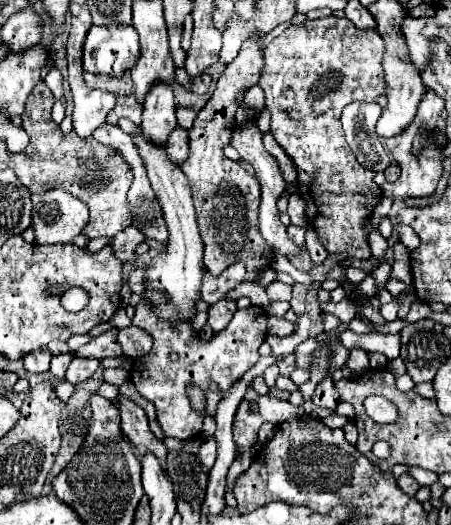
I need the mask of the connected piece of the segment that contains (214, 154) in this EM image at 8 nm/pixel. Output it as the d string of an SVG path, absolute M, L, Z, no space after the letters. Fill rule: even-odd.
M252 34L252 38L248 38L248 42L244 42L240 54L234 58L234 62L230 62L226 66L226 70L220 74L214 94L210 96L206 106L198 112L198 116L194 120L194 126L190 128L190 154L184 160L184 164L180 166L182 172L186 174L188 182L190 182L190 188L192 188L196 216L198 216L198 228L200 228L202 242L206 246L206 250L204 250L204 266L206 266L206 270L210 274L220 274L222 270L226 270L234 262L244 262L246 268L250 270L250 274L256 274L256 270L268 268L274 262L272 248L264 242L264 238L260 234L260 228L258 228L260 182L258 182L256 174L246 172L240 166L240 162L234 162L234 160L224 156L224 146L230 144L232 130L234 130L234 116L236 116L236 110L238 110L238 96L240 96L242 90L252 88L260 80L260 74L262 74L262 68L264 68L262 44L264 44L264 36Z

